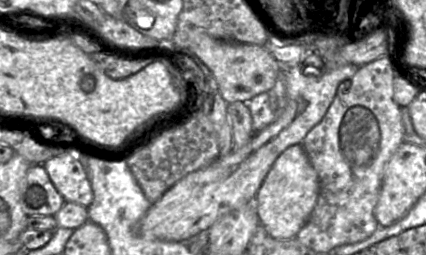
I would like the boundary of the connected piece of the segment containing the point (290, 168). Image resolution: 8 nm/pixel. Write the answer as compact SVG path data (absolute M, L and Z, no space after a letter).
M302 144L289 146L276 159L255 197L259 223L275 239L295 238L307 222L319 195L319 178Z

